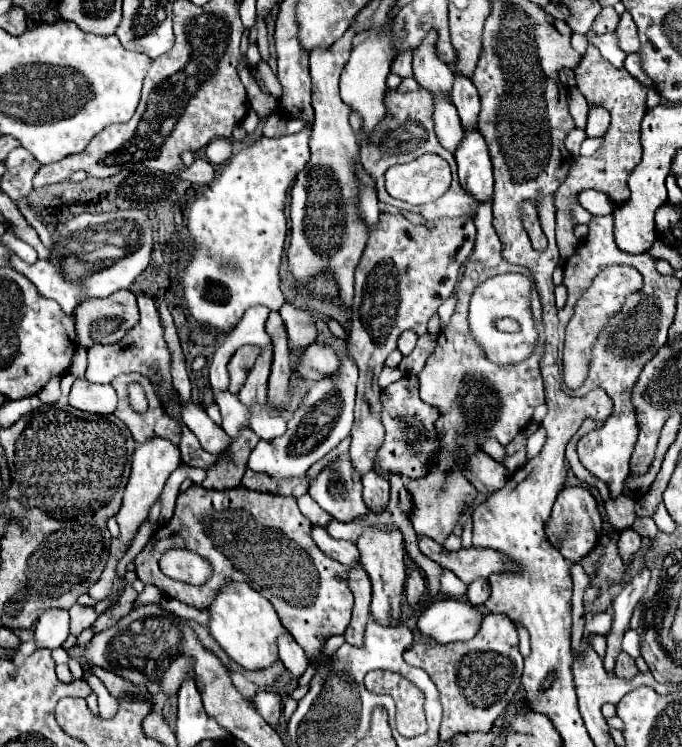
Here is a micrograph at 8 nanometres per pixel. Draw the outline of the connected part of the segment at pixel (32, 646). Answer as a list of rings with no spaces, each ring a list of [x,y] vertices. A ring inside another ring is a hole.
[[[31,640],[31,642],[23,642],[21,648],[19,648],[19,652],[13,656],[13,662],[15,662],[15,664],[17,664],[17,662],[23,662],[23,660],[25,660],[29,654],[33,654],[37,648],[39,648],[39,646],[37,646],[33,640]]]

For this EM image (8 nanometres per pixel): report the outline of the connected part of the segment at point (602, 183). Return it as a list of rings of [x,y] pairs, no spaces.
[[[589,44],[585,56],[581,58],[581,62],[577,64],[577,68],[573,72],[575,72],[577,90],[587,98],[589,106],[601,106],[601,108],[609,110],[611,126],[609,126],[607,134],[603,136],[599,150],[593,156],[589,156],[589,158],[577,156],[575,158],[571,170],[569,170],[569,178],[559,186],[559,190],[553,196],[555,206],[559,208],[557,246],[559,246],[563,262],[575,254],[580,243],[574,235],[574,228],[577,224],[569,220],[569,204],[575,194],[579,194],[581,190],[593,188],[593,190],[605,192],[615,204],[621,204],[629,198],[627,178],[631,174],[631,168],[635,168],[642,158],[641,118],[647,111],[647,87],[639,84],[627,70],[617,70],[609,60],[605,60],[601,56],[601,52],[597,48],[593,48],[593,44]]]

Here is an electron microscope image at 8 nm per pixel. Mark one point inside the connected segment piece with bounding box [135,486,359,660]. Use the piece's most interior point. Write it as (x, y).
(263, 539)

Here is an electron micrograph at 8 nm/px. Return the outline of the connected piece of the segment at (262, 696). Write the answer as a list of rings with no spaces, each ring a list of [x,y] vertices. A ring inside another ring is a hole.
[[[259,690],[255,694],[255,698],[251,700],[251,704],[257,708],[257,712],[263,716],[263,720],[277,728],[279,724],[279,718],[281,718],[281,712],[283,712],[283,702],[281,702],[281,696],[277,692],[269,692],[269,690]]]

